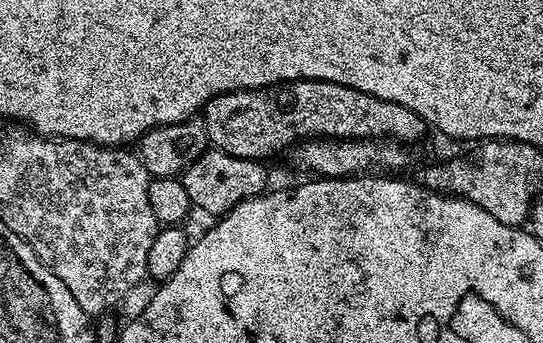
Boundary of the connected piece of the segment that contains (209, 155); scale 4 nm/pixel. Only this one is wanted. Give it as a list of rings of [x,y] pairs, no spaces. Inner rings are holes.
[[[210,147],[200,155],[200,159],[196,159],[196,163],[187,167],[180,180],[184,191],[188,191],[188,199],[195,210],[203,209],[206,213],[221,215],[232,211],[240,203],[253,197],[261,197],[267,192],[266,167],[261,161],[233,157]]]

